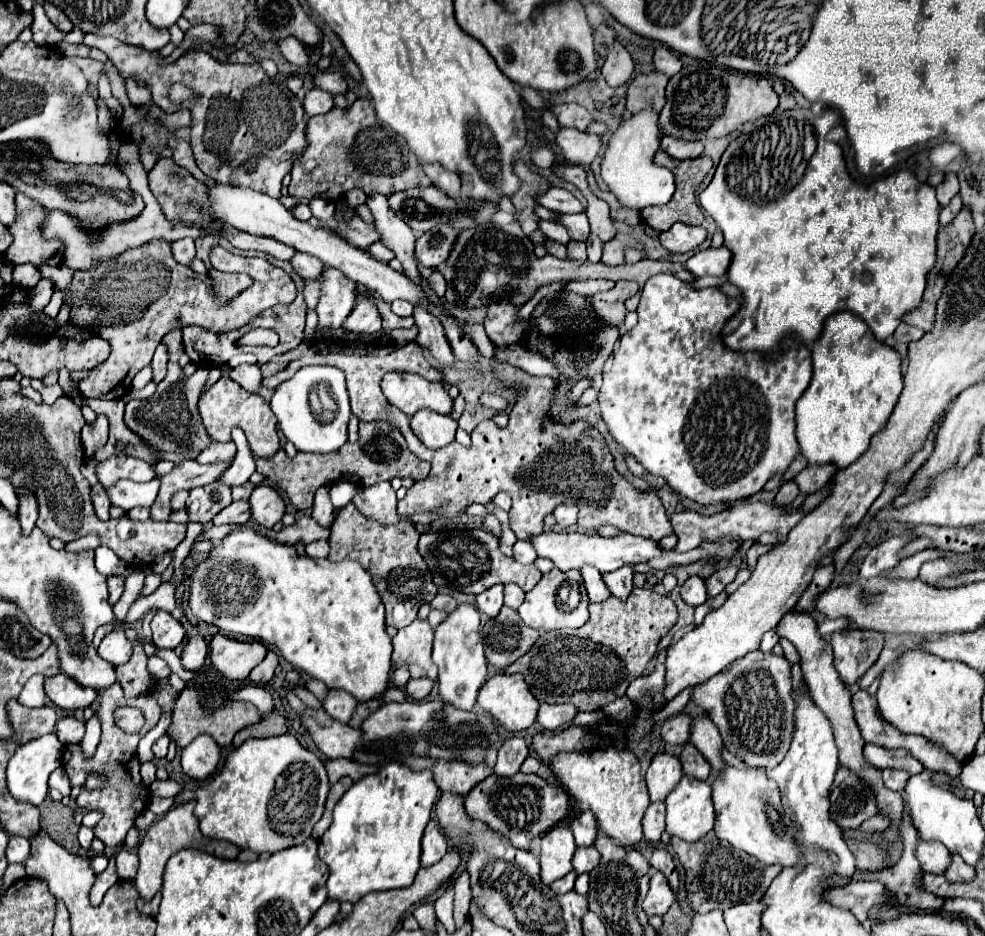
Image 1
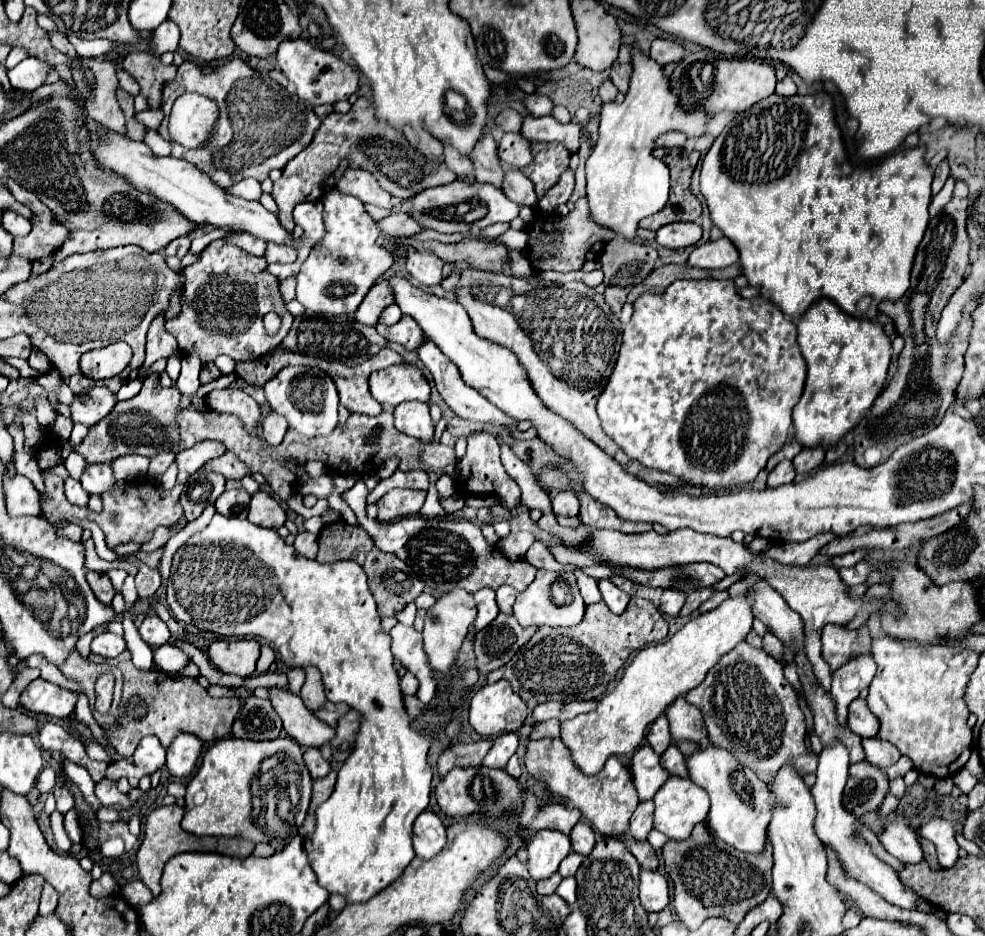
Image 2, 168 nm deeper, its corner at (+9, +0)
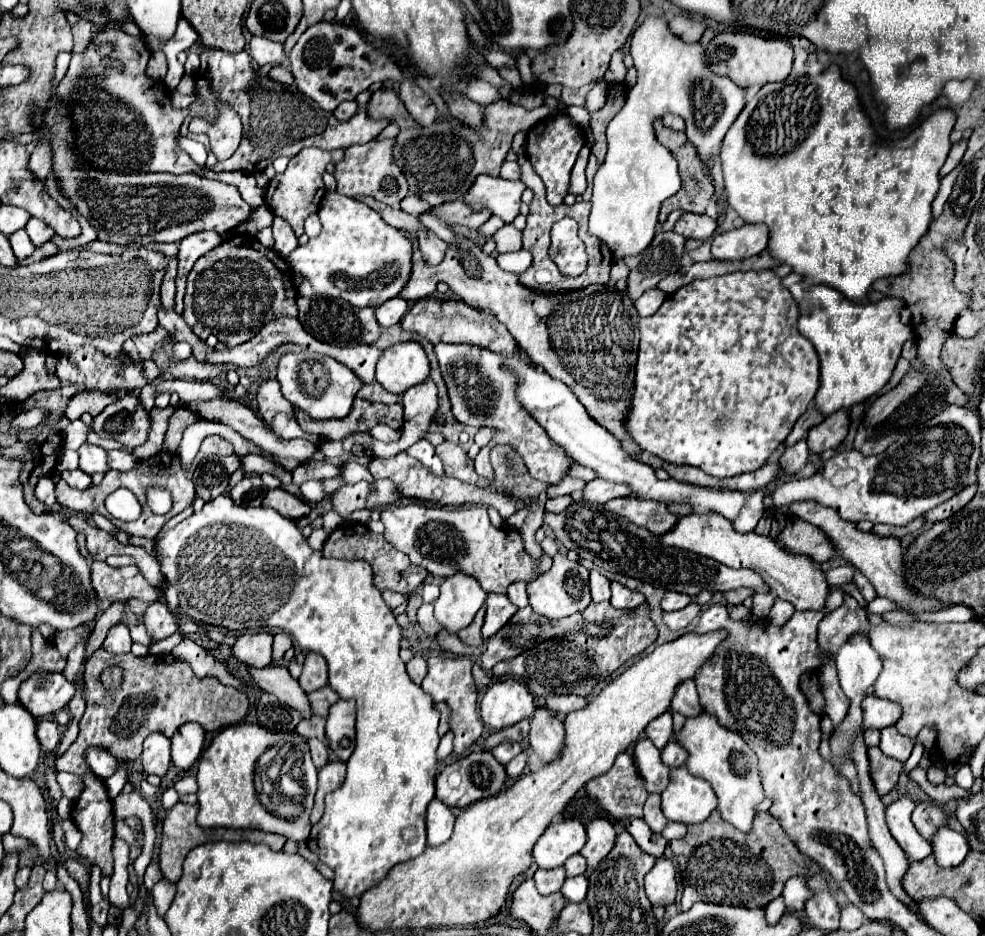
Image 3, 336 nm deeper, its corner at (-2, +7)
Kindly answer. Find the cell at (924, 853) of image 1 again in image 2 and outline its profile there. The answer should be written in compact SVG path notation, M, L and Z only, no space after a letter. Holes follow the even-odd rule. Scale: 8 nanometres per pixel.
M904 821L886 825L884 833L880 835L880 841L886 851L902 863L920 863L924 859L924 851L916 833Z

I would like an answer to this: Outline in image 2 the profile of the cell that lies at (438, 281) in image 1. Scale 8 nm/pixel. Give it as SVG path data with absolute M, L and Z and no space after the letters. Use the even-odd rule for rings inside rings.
M408 251L406 257L406 269L422 285L438 285L442 281L442 267L444 261L438 259L436 255L428 253L418 253L418 251Z

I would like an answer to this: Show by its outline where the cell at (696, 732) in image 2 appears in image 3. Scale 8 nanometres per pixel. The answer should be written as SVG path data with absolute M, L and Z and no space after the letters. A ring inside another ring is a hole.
M685 680L679 684L679 688L675 690L675 694L671 698L671 708L687 718L683 728L679 732L673 732L675 742L679 742L689 754L685 766L689 768L691 774L703 776L713 786L713 790L719 798L717 808L721 812L721 818L725 822L733 824L737 830L749 832L753 826L755 806L765 798L763 786L759 780L755 754L751 752L751 748L747 746L747 742L743 740L743 736L739 732L723 728L721 724L717 724L715 716L701 712L703 708L699 704L699 696L697 696L693 680ZM689 716L695 716L695 718L689 718Z

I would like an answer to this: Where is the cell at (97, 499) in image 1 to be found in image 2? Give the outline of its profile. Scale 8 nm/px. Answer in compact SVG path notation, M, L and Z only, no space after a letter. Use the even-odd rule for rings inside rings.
M66 479L66 497L68 497L68 501L70 503L74 503L74 505L78 505L78 507L86 507L88 505L88 499L90 499L90 495L82 489L82 485L80 485L80 481L76 481L76 479Z

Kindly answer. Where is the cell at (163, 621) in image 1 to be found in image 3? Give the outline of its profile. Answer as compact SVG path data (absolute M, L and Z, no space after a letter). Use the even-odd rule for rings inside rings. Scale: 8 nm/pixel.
M153 602L145 610L143 624L147 628L149 638L155 640L155 642L177 632L177 622L175 622L175 618L171 616L171 612L167 610L167 606L163 602Z

